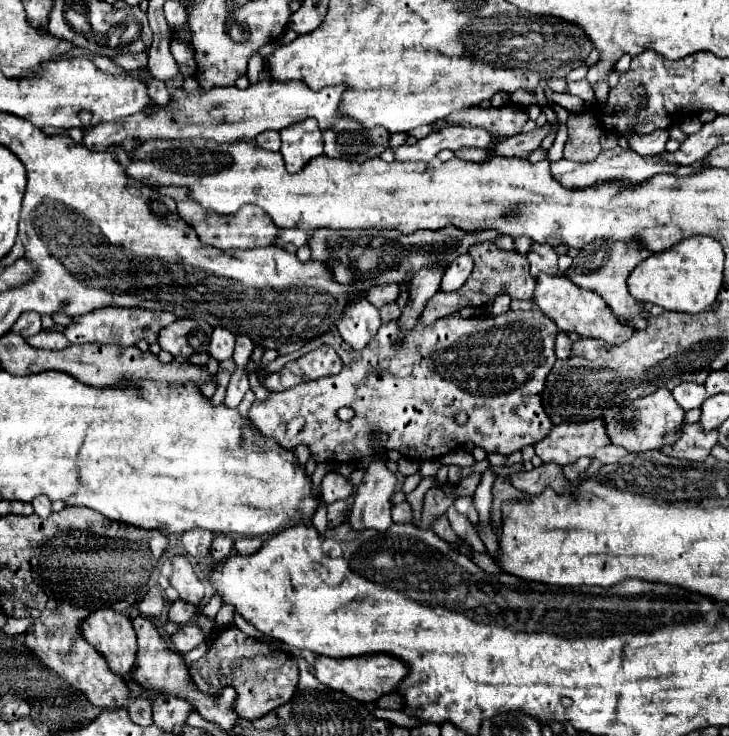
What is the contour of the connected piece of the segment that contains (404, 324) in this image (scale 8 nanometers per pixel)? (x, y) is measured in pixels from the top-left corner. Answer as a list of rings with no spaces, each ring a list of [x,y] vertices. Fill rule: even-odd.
[[[438,267],[434,269],[422,269],[418,271],[418,275],[414,275],[414,279],[410,281],[410,297],[408,297],[408,305],[402,311],[402,317],[398,321],[398,325],[408,331],[410,327],[414,327],[418,321],[418,315],[422,311],[422,307],[426,305],[426,301],[440,289],[440,281],[442,281],[444,271]]]

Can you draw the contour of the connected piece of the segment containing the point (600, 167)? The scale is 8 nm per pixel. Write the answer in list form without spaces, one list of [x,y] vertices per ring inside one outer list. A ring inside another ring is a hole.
[[[616,147],[616,149],[610,149],[610,151],[602,151],[594,161],[588,161],[588,163],[560,159],[560,161],[552,163],[552,173],[554,173],[554,177],[562,185],[566,185],[570,189],[584,189],[584,187],[590,187],[594,183],[614,181],[614,179],[626,179],[630,183],[638,183],[638,181],[646,181],[646,179],[654,177],[656,173],[674,173],[674,171],[678,171],[678,167],[680,167],[678,163],[668,163],[660,155],[640,157],[632,149],[620,149],[620,147]]]

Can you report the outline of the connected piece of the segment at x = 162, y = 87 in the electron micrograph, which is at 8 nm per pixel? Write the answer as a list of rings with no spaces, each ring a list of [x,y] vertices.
[[[138,71],[138,73],[144,75],[146,81],[150,83],[150,99],[152,99],[152,103],[156,103],[160,107],[166,107],[170,103],[170,93],[166,91],[166,83],[154,79],[148,71]]]

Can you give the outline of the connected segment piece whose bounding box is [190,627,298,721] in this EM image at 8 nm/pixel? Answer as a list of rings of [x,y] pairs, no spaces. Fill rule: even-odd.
[[[228,627],[212,639],[208,653],[190,665],[190,673],[196,679],[200,691],[218,693],[224,685],[232,685],[238,693],[236,711],[242,719],[260,719],[272,709],[284,705],[296,691],[298,685],[298,663],[296,657],[270,649],[252,637],[246,637],[236,627]]]

